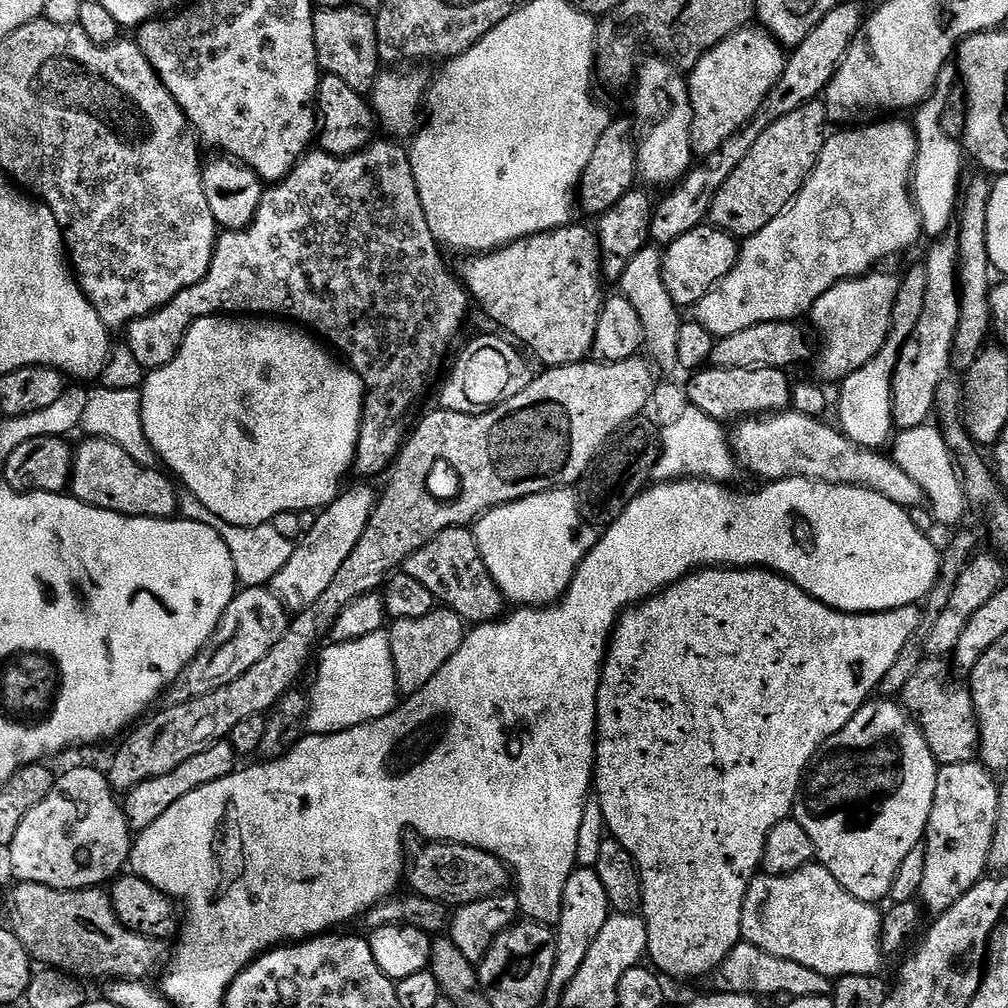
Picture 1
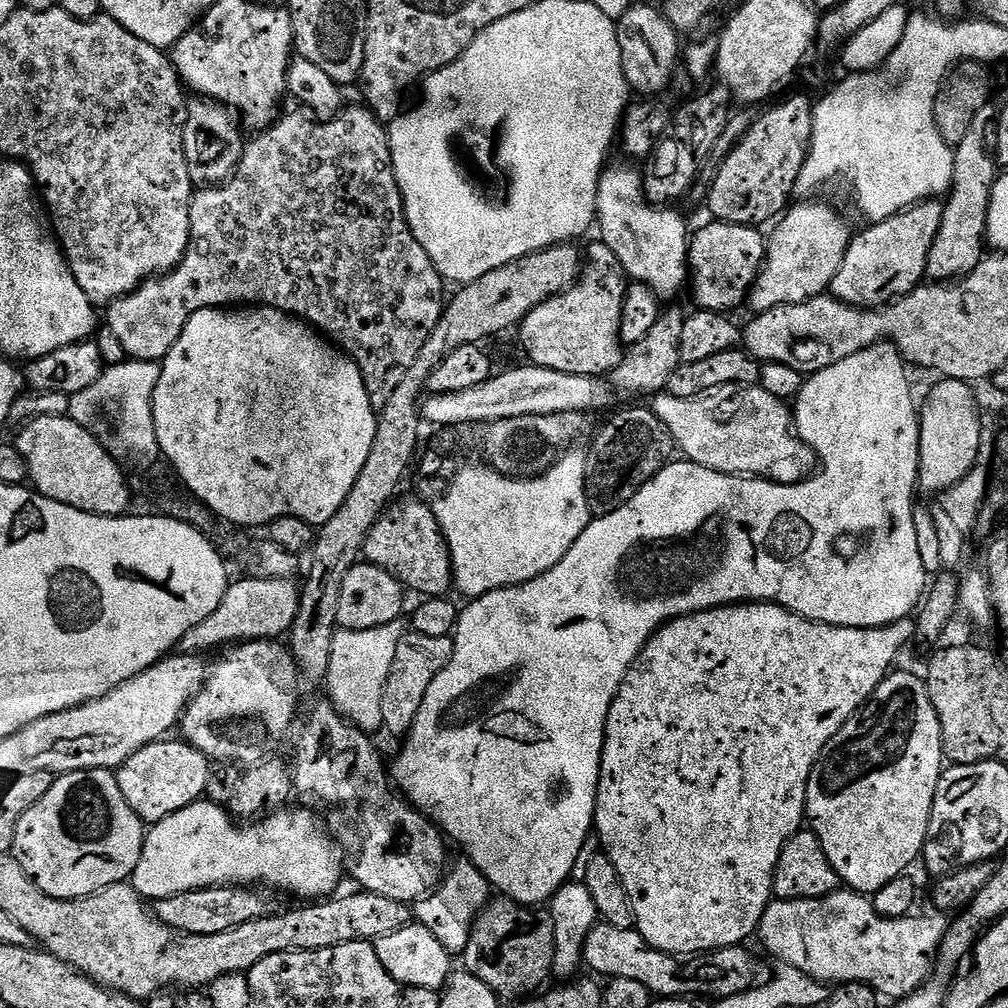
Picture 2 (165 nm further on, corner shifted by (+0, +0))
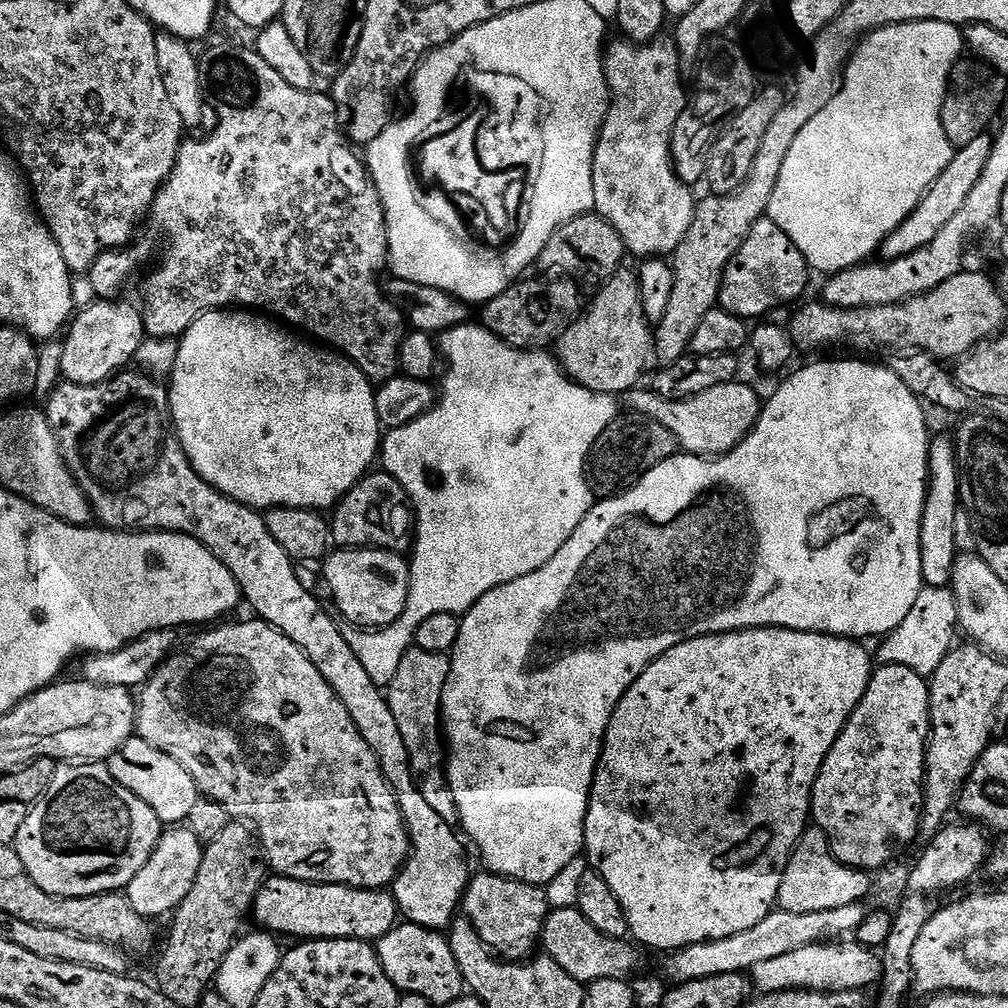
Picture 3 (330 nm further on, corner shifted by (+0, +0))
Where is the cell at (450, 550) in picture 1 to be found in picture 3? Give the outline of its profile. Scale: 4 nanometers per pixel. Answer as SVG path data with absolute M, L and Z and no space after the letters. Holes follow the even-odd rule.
M369 471L331 513L330 540L337 549L374 547L407 553L414 543L414 513L406 490L388 472Z

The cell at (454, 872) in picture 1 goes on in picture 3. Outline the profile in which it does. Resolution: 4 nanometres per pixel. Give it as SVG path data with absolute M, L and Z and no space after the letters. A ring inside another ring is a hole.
M251 618L251 619L252 619L252 620L244 620L244 621L242 621L242 622L241 622L241 624L224 624L224 623L221 623L221 624L220 624L220 625L219 625L219 626L212 626L212 627L209 627L209 628L208 628L208 629L207 629L207 630L204 630L204 631L208 631L208 630L209 630L209 632L204 632L204 633L202 633L202 634L201 634L201 636L196 636L196 637L194 637L194 638L193 638L193 640L192 640L192 641L190 641L190 642L189 642L189 644L188 644L188 645L186 645L186 646L185 646L185 648L184 648L184 645L183 645L183 647L181 647L181 648L180 648L180 649L179 649L179 651L177 651L177 652L176 652L176 653L175 653L175 654L173 654L173 655L171 655L171 656L169 656L169 657L168 657L168 659L167 659L167 660L165 660L165 661L164 661L164 663L163 663L163 664L161 664L161 666L160 666L160 669L159 669L159 670L157 670L157 671L156 671L156 672L155 672L155 673L154 673L154 674L153 674L153 675L152 675L152 676L151 676L151 677L150 677L150 678L149 678L149 680L148 680L148 681L147 681L147 682L146 682L146 683L145 683L145 684L144 684L144 685L142 685L142 687L141 687L141 688L140 688L140 689L139 689L139 692L138 692L138 695L137 695L137 696L136 696L136 697L135 697L135 700L134 700L134 703L135 703L135 706L136 706L136 730L135 730L135 735L137 735L137 736L141 736L141 738L143 738L143 740L145 740L145 741L146 741L146 742L150 742L150 746L158 746L158 750L162 750L162 751L163 751L163 752L165 752L165 753L166 753L166 754L170 754L170 758L174 758L174 759L176 759L176 761L178 761L178 762L179 762L179 763L180 763L180 764L181 764L181 766L183 766L183 768L184 768L184 769L185 769L185 770L187 770L187 771L188 771L188 773L189 773L189 774L190 774L190 778L194 778L194 782L195 782L195 783L196 783L196 787L197 787L197 788L199 788L199 789L200 789L200 794L201 794L201 797L204 797L204 798L207 798L207 799L209 799L209 800L213 800L213 801L214 801L214 802L218 802L218 803L219 803L219 804L221 804L221 805L222 805L222 807L223 807L223 808L225 808L225 810L226 810L226 811L227 811L227 812L228 812L228 814L229 814L229 817L231 817L231 819L232 819L232 820L233 820L233 821L236 821L236 822L240 822L240 821L243 821L243 820L245 820L245 821L247 821L247 823L248 823L248 824L249 824L249 825L251 825L251 827L252 827L252 828L253 828L253 829L254 829L254 831L255 831L255 834L256 834L256 838L257 838L257 840L259 840L259 841L260 841L260 846L261 846L261 848L263 848L263 849L264 849L264 858L265 858L265 861L266 861L266 864L267 864L267 867L268 867L268 868L269 868L269 869L271 869L271 871L272 871L272 872L273 872L273 873L275 873L275 875L277 875L277 876L289 876L289 877L290 877L290 878L294 878L294 879L295 879L295 880L301 880L301 881L302 881L302 882L314 882L314 883L315 883L315 884L345 884L345 885L346 885L346 886L350 886L350 887L351 887L351 888L378 888L378 889L381 889L381 890L384 890L384 889L387 889L387 888L388 888L388 887L389 887L389 885L391 885L391 883L392 883L392 881L393 881L393 880L395 880L395 878L396 878L396 875L397 875L397 874L399 874L399 872L400 872L400 867L402 867L402 865L403 865L403 864L404 864L404 863L406 863L406 861L407 861L407 860L408 860L408 849L409 849L409 847L410 847L410 845L409 845L409 843L408 843L408 831L407 831L407 830L406 830L406 826L405 826L405 825L404 825L404 819L403 819L403 818L402 818L402 810L401 810L401 809L400 809L400 807L399 807L399 806L398 806L398 802L397 802L397 801L396 801L396 796L395 796L395 794L394 794L394 793L392 793L392 788L391 788L391 787L390 787L390 786L389 786L389 785L388 785L388 783L387 783L387 782L386 782L386 778L385 778L385 777L384 777L384 775L383 775L383 774L382 774L382 770L381 770L381 769L380 769L380 763L379 763L379 762L378 762L378 758L377 758L377 757L376 757L376 755L375 755L375 754L374 754L374 750L370 750L370 746L366 746L366 738L362 738L362 734L358 734L358 726L354 726L354 718L350 718L350 714L346 714L346 706L342 706L342 702L341 702L341 701L340 701L340 699L339 699L339 698L338 698L338 694L334 694L334 690L330 690L330 686L329 686L329 685L328 685L328 683L327 683L327 682L326 682L326 678L322 678L322 674L318 674L318 670L317 670L317 669L316 669L316 667L315 667L315 666L314 666L314 662L310 662L310 658L306 658L306 654L305 654L305 653L304 653L304 652L303 652L303 650L302 650L302 649L300 649L300 648L299 648L299 647L298 647L298 646L294 646L294 642L290 642L290 638L286 638L286 634L282 634L282 633L281 633L281 632L279 632L279 631L278 631L278 629L276 629L276 628L275 628L275 627L274 627L274 626L270 626L270 625L269 625L269 624L267 624L267 623L266 623L266 622L265 622L265 621L264 621L264 620L261 620L261 619L259 619L259 618Z

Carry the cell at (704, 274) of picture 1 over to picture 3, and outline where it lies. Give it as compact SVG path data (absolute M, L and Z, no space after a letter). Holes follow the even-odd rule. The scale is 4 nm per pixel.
M765 218L752 227L738 254L734 254L726 266L718 304L730 314L752 322L756 320L755 316L767 317L764 316L767 312L783 304L795 305L795 300L808 288L808 276L810 269L802 250L798 250L798 246L786 238L784 231L774 221Z

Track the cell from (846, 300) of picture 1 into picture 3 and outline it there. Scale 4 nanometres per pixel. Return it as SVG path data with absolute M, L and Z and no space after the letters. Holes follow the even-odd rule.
M985 134L967 146L955 149L952 154L950 166L938 174L936 181L930 186L930 190L918 202L918 206L885 238L878 249L879 255L884 260L897 260L906 258L906 254L914 254L922 250L922 246L930 246L934 238L954 219L954 214L966 206L966 198L970 198L970 190L978 186L978 178L982 178L982 170L986 170L986 162L990 162L990 150L993 137Z

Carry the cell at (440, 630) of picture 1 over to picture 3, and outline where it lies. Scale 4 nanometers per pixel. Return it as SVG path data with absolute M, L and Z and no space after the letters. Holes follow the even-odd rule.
M418 647L409 648L398 662L398 674L390 682L386 695L390 710L398 721L402 739L406 742L406 754L410 754L410 770L422 798L438 813L447 824L460 823L458 802L454 802L454 790L450 790L446 767L446 741L442 735L440 703L442 690L450 678L451 659L445 654L430 654L430 650Z

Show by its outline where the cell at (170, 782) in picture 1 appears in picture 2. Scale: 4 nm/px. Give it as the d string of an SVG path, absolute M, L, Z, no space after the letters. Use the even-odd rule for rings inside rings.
M172 739L156 740L153 744L142 746L142 750L130 754L130 758L126 758L126 762L115 769L122 798L130 802L130 810L134 810L134 814L138 814L138 818L148 826L195 804L204 796L206 778L210 778L212 764L208 756L183 739Z

